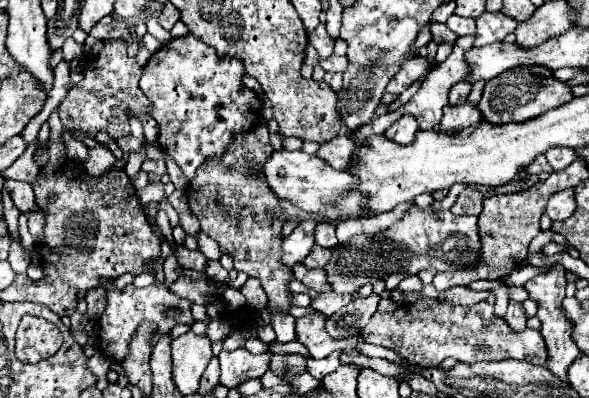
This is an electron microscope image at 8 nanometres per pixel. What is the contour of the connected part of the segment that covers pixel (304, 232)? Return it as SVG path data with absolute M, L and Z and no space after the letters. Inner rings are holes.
M304 221L304 225L298 225L288 237L284 237L282 257L280 257L282 265L292 269L294 263L304 261L304 257L314 247L314 227L316 227L316 223Z

